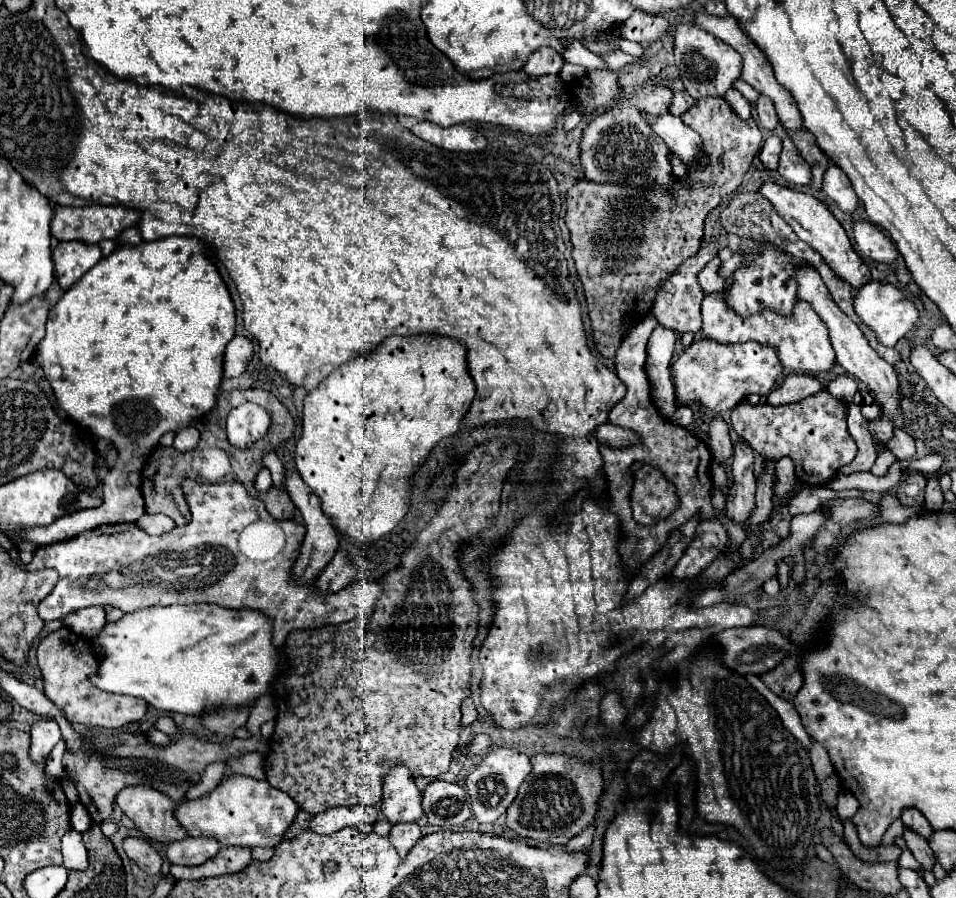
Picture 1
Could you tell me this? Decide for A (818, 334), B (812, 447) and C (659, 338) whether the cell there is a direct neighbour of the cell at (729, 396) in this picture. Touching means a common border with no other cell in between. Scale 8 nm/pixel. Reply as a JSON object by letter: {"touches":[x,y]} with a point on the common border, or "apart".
{"A":{"touches":[746,342]},"B":{"touches":[735,406]},"C":{"touches":[673,381]}}

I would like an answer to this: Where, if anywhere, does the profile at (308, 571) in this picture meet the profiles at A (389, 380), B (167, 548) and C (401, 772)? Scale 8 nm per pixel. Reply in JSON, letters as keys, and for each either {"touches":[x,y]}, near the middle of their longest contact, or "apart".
{"A":{"touches":[320,502]},"B":{"touches":[297,559]},"C":"apart"}

